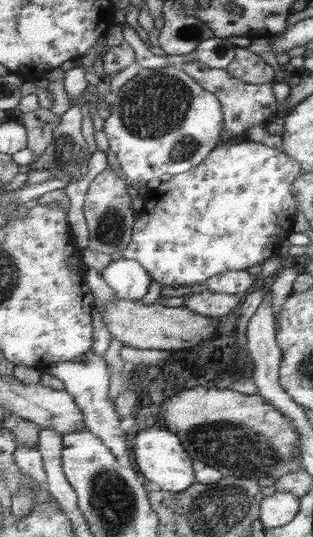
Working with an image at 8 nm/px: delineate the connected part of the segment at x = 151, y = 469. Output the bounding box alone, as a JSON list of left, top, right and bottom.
[133,425,197,493]

